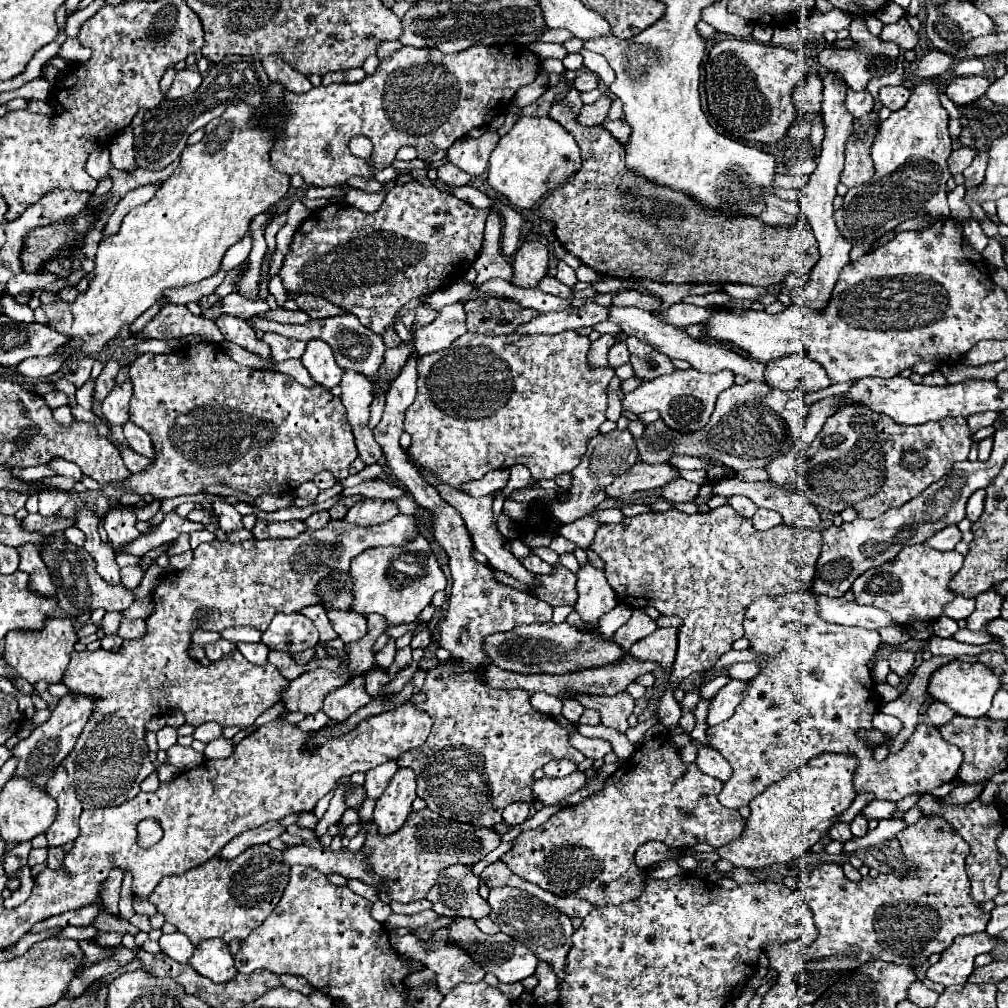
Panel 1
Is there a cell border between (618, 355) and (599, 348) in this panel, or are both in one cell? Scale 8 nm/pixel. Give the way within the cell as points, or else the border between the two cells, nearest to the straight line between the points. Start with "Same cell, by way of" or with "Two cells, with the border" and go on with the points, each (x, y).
Two cells, with the border (609, 367), (607, 355), (609, 349), (616, 342)

